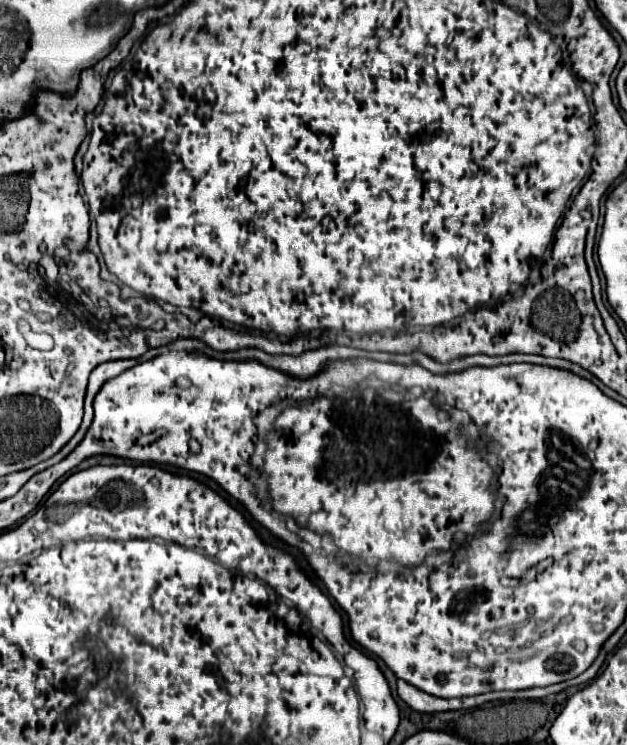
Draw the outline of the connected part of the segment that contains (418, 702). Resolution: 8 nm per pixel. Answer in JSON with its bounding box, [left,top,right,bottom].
[397,681,453,713]

